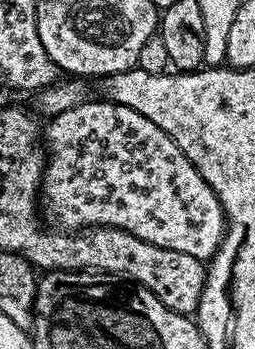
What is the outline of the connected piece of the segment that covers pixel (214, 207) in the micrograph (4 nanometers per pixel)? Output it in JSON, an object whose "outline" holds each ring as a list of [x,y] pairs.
{"outline":[[[90,100],[52,115],[48,122],[49,127],[43,130],[43,149],[47,157],[39,191],[39,204],[46,223],[66,232],[80,232],[95,226],[119,228],[139,240],[147,240],[147,244],[202,260],[212,258],[220,248],[225,237],[225,213],[216,192],[199,176],[191,160],[183,156],[175,140],[171,140],[163,128],[151,124],[147,116],[139,116],[135,108],[123,104]]]}

